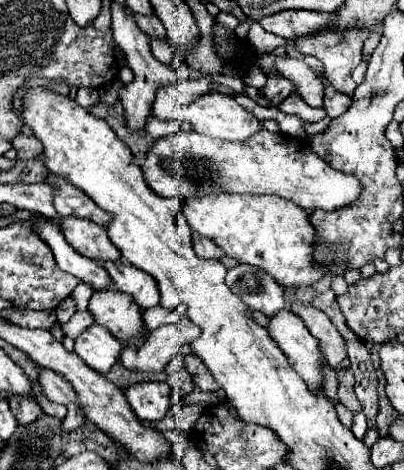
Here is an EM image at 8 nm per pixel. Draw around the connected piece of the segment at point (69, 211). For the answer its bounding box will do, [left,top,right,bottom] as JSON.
[47,175,111,227]

